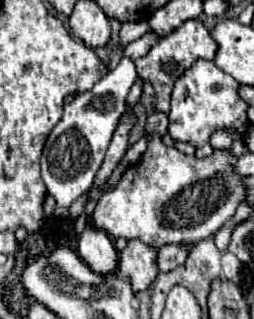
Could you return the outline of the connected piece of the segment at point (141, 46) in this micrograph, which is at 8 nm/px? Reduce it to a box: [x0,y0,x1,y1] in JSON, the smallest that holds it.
[124,31,160,61]

